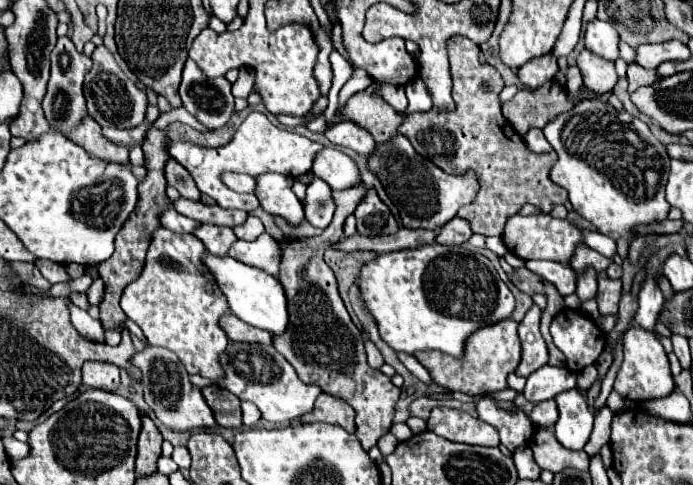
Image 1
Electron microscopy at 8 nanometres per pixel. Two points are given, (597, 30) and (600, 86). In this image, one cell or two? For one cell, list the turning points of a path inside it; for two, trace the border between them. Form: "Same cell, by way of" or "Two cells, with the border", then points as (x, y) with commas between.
Two cells, with the border (586, 48), (592, 51), (592, 53), (596, 53), (597, 56), (603, 57), (605, 60), (610, 60), (614, 62)

